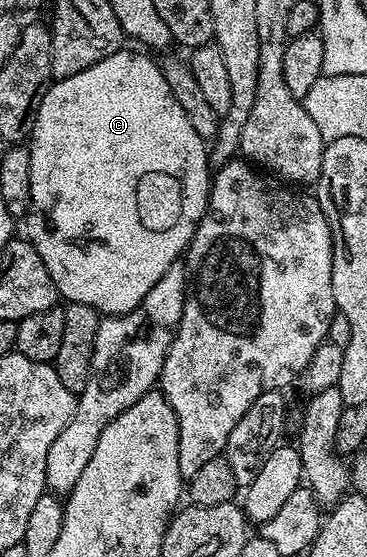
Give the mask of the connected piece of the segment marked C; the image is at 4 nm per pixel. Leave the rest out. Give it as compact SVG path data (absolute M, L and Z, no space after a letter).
M137 52L141 53L112 53L107 55L107 59L99 59L99 63L79 71L79 75L54 80L47 95L43 95L43 103L39 103L39 115L27 141L31 155L31 203L27 214L27 239L35 247L35 251L39 251L43 267L51 271L51 279L58 294L66 302L87 303L87 307L97 310L102 315L129 313L139 307L147 291L151 291L151 287L155 287L155 283L163 279L170 267L178 264L177 256L180 253L182 256L188 250L189 240L195 235L197 225L209 207L211 153L207 148L206 138L191 128L191 123L187 120L187 111L183 111L183 107L179 107L179 99L171 95L171 87L167 87L167 79L160 64L156 60L152 61L148 52Z

